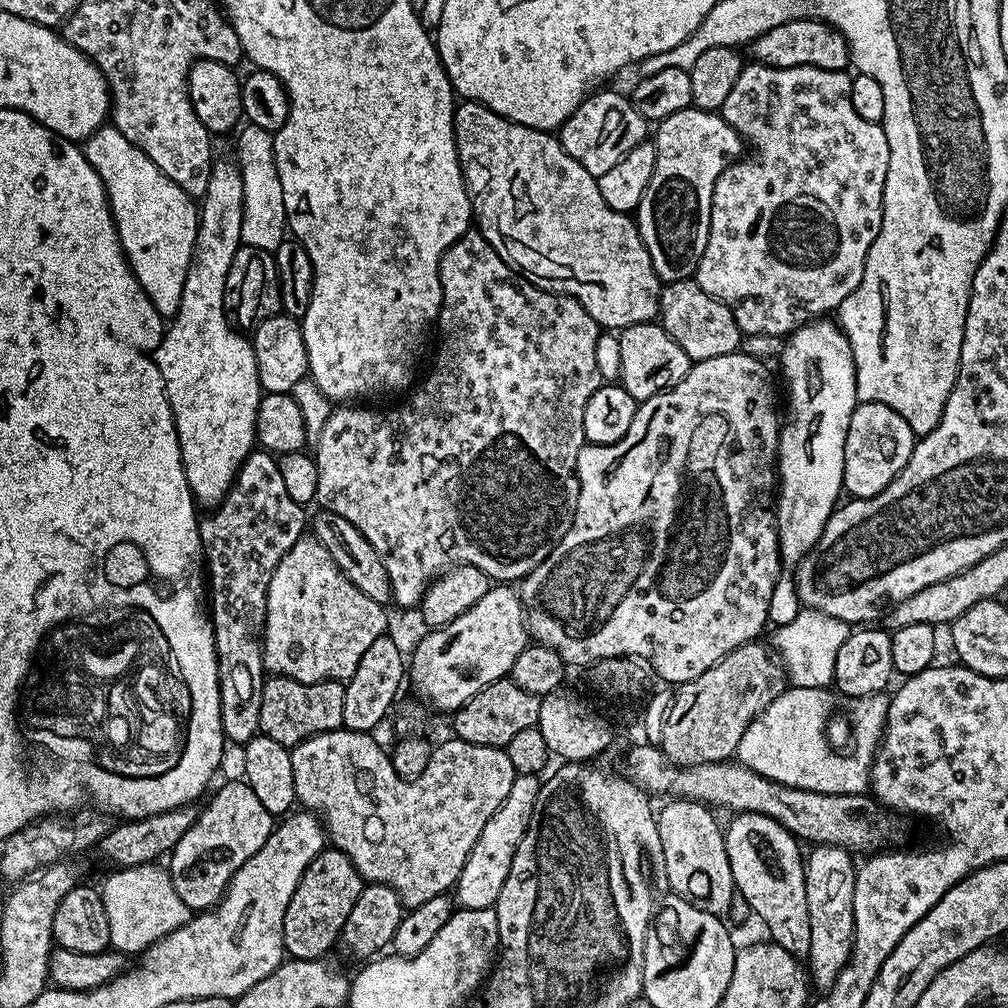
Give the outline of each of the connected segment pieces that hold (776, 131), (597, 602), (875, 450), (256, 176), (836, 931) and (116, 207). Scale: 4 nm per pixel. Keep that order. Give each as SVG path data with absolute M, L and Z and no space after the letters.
M748 62L738 74L738 82L734 82L726 102L722 102L719 115L723 116L724 121L740 135L740 139L750 151L736 163L731 164L714 186L710 210L710 234L694 279L698 286L702 286L702 290L706 290L706 294L710 294L710 298L718 298L718 302L722 302L732 311L734 322L738 322L740 331L745 337L787 337L801 324L807 324L808 321L823 317L825 314L835 313L840 303L858 286L858 282L862 282L864 260L868 256L874 238L878 238L878 230L882 226L886 170L890 166L890 146L886 142L883 123L866 122L866 118L862 118L858 115L858 110L854 110L854 102L850 102L851 89L852 76L847 71L835 72L814 66L771 68L765 64Z
M743 350L722 354L722 358L697 360L689 367L673 388L651 396L637 407L630 430L613 444L585 443L578 454L576 477L580 483L578 506L570 530L550 550L550 554L530 574L519 581L520 605L524 607L524 622L529 637L537 644L554 650L565 665L591 666L597 660L626 656L643 662L672 686L679 686L706 674L726 654L738 646L753 643L768 624L770 594L782 575L780 543L776 529L774 497L778 492L778 453L782 416L776 413L776 396L772 393L772 380L763 359L749 356Z
M878 402L857 403L852 411L844 447L844 492L857 500L869 500L882 494L882 490L886 490L886 486L890 486L890 482L894 482L896 475L904 469L906 462L910 462L917 439L906 418L890 410L890 406L882 406Z
M253 124L241 127L239 132L240 137L236 140L234 159L240 165L242 194L244 195L240 239L247 247L261 248L275 253L277 246L286 239L286 221L282 202L282 182L278 182L278 170L274 162L273 133L262 130L262 126Z
M821 844L811 849L812 853L807 853L806 863L804 866L804 881L806 882L806 910L810 910L810 950L806 957L806 968L810 973L810 980L813 985L816 984L820 990L831 988L833 982L838 978L838 974L842 974L842 970L846 966L846 962L852 953L852 935L854 934L854 882L856 881L857 865L852 864L854 859L853 853L846 848L839 848L833 844Z
M115 126L99 128L95 134L83 141L82 151L90 166L102 178L104 189L108 195L108 204L112 207L112 217L116 222L116 233L120 236L120 245L128 257L128 265L138 278L142 290L146 290L146 298L154 302L154 310L165 318L176 315L178 306L182 302L182 286L186 286L186 274L190 270L192 251L196 241L196 231L200 225L198 219L198 204L193 197L184 193L182 186L178 186L130 138L126 138Z

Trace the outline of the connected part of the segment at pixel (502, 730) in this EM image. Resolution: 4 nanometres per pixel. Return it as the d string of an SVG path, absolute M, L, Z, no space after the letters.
M510 678L490 682L474 698L470 698L461 708L456 709L451 717L455 739L470 742L474 746L490 746L491 748L507 749L508 744L522 730L536 727L540 697L522 690Z

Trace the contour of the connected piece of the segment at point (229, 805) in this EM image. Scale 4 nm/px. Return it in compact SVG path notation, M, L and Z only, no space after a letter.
M237 778L222 785L216 797L209 802L208 809L197 815L194 826L182 834L182 842L178 842L170 853L166 867L172 876L174 890L178 890L178 898L186 902L189 910L215 909L225 899L226 889L233 883L231 880L235 878L236 871L239 868L241 871L258 854L258 850L262 850L273 827L274 817L268 813L266 806L262 806L262 802L258 802L254 790L250 790L243 779Z

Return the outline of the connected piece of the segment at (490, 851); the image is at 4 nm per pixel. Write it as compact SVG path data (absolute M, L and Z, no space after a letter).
M534 774L516 775L514 778L514 786L510 786L506 802L502 802L502 806L494 810L494 818L490 818L490 822L486 822L482 829L482 834L478 834L478 842L474 842L474 850L470 850L470 858L466 858L466 866L462 866L462 874L456 880L454 900L460 908L482 910L493 907L498 902L498 894L502 894L502 886L506 886L514 854L534 814L541 783L541 777Z

